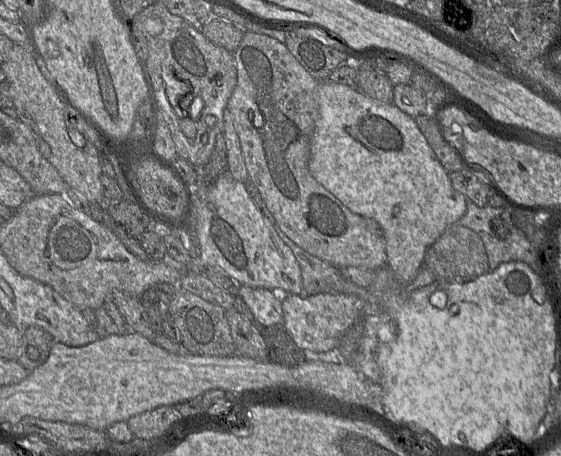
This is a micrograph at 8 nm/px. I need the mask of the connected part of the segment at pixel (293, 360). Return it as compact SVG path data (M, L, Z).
M283 321L276 323L274 325L270 325L270 326L262 326L259 327L260 329L260 333L262 335L262 337L264 338L266 345L267 345L267 360L257 360L257 361L270 361L276 364L280 364L282 366L287 366L287 367L293 367L293 366L298 366L301 363L306 362L309 359L319 359L325 362L340 362L343 361L343 357L341 352L339 351L339 349L337 348L336 350L331 350L329 352L325 352L325 353L314 353L311 351L304 351L302 349L300 349L295 342L293 341L293 339L291 338L291 336L289 335L289 333L287 332Z

